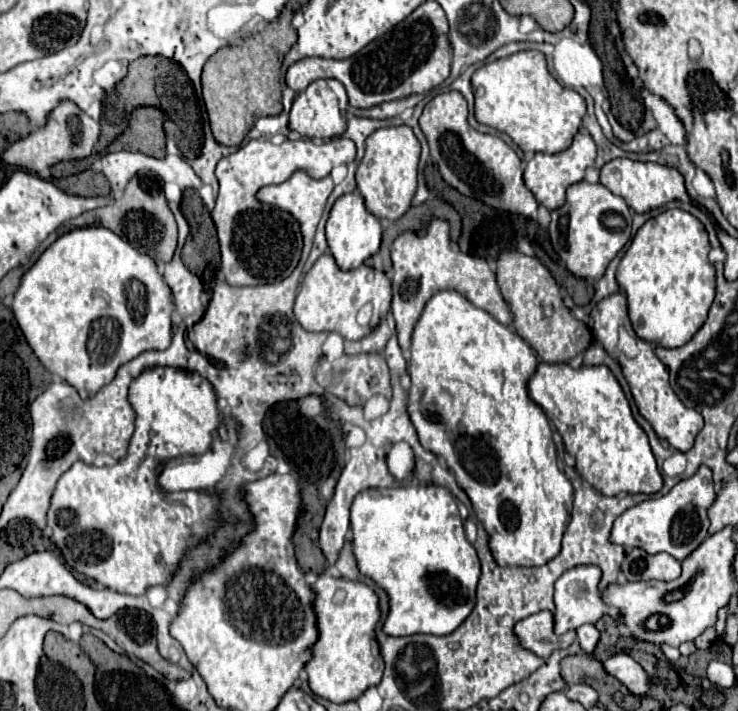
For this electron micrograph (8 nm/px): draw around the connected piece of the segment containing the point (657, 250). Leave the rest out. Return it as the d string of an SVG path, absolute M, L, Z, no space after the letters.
M682 209L664 211L658 217L648 219L638 229L630 247L620 259L620 265L616 269L616 281L620 289L626 293L632 329L640 339L656 343L666 349L676 349L686 345L698 333L698 329L704 325L708 317L708 309L714 301L714 287L716 287L714 265L708 261L708 251L710 243L704 225L694 215Z

